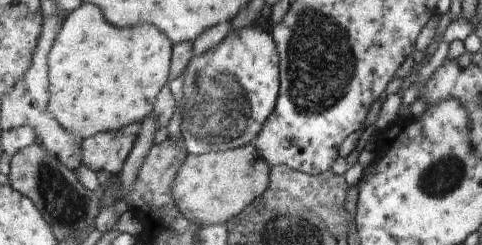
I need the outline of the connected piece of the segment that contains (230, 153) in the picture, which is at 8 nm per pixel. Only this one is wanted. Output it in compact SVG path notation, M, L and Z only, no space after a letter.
M252 143L237 149L188 154L173 182L171 194L178 210L198 226L224 223L236 217L254 198L265 192L271 168Z

